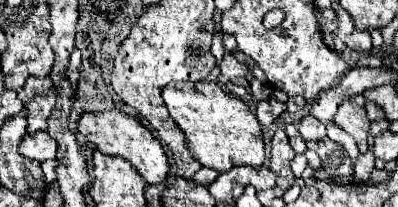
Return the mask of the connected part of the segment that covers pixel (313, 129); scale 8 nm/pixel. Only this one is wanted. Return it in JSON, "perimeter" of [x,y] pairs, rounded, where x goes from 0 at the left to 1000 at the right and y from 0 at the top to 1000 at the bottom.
{"perimeter":[[[786,556],[761,565],[761,575],[751,585],[746,623],[751,623],[751,643],[756,643],[756,662],[761,662],[766,681],[786,681],[786,671],[812,671],[812,662],[817,662],[817,594],[807,594],[807,585],[802,585],[796,565],[786,565]]]}

